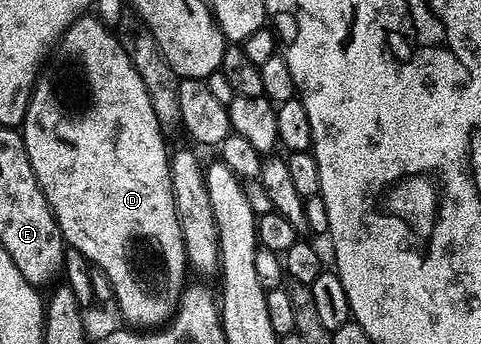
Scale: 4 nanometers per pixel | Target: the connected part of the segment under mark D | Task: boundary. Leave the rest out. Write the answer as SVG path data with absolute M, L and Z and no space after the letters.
M83 16L76 19L62 35L53 54L49 59L49 62L51 61L50 67L48 67L48 62L48 65L41 71L40 77L34 83L30 102L26 105L26 116L23 118L20 127L33 181L36 183L37 189L41 190L46 198L46 203L50 205L51 212L54 213L54 219L58 222L58 227L62 233L63 243L69 249L80 251L87 262L104 271L108 276L108 280L114 289L116 307L118 306L119 312L131 322L127 323L134 328L161 327L173 319L178 309L184 283L187 281L185 278L186 270L188 271L188 259L182 239L180 220L174 203L174 189L170 179L170 158L168 157L168 150L166 154L166 142L162 139L165 138L164 131L156 120L156 112L152 112L152 100L148 100L144 80L140 80L140 72L136 72L132 60L118 43L117 37L97 17Z

